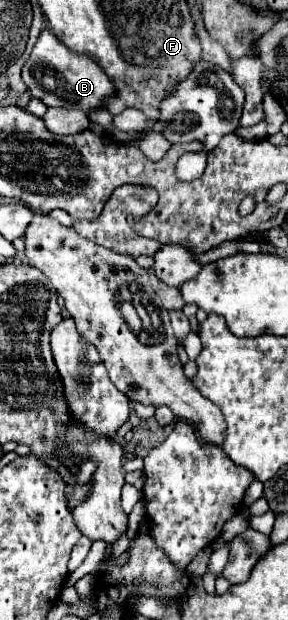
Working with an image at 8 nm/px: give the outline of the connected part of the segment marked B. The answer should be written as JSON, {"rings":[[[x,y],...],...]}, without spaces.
{"rings":[[[45,28],[29,56],[29,60],[23,66],[23,80],[31,92],[33,98],[41,100],[45,106],[59,106],[69,110],[99,110],[103,106],[103,100],[109,96],[115,96],[117,90],[109,76],[101,70],[101,66],[91,60],[85,54],[69,50],[61,40],[57,40],[49,28]]]}

